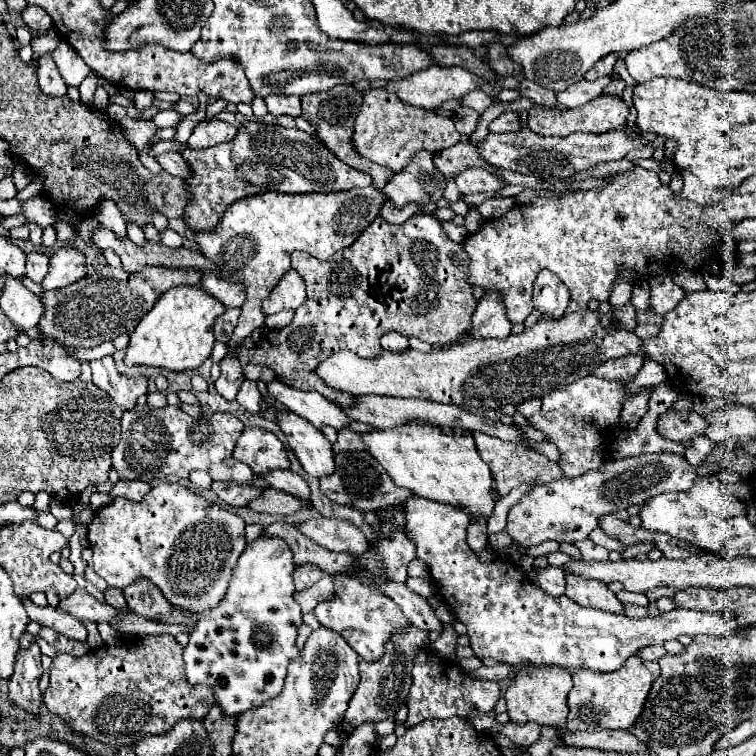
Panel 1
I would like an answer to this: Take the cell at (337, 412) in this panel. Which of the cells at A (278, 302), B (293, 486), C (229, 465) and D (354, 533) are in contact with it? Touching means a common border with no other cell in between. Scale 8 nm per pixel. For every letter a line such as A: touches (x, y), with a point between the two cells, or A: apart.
A: apart
B: apart
C: apart
D: apart

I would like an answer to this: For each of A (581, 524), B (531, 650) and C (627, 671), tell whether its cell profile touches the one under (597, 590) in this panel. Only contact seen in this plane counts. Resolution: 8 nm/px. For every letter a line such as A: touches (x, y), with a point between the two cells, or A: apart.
A: apart
B: touches (592, 607)
C: apart

